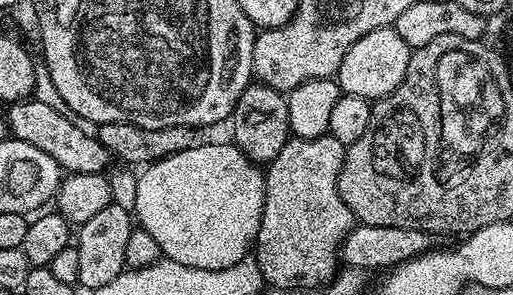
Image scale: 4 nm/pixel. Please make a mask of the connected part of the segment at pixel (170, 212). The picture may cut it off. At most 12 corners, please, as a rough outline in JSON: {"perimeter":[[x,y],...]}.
{"perimeter":[[233,142],[138,175],[133,218],[163,256],[228,269],[251,254],[263,168]]}

